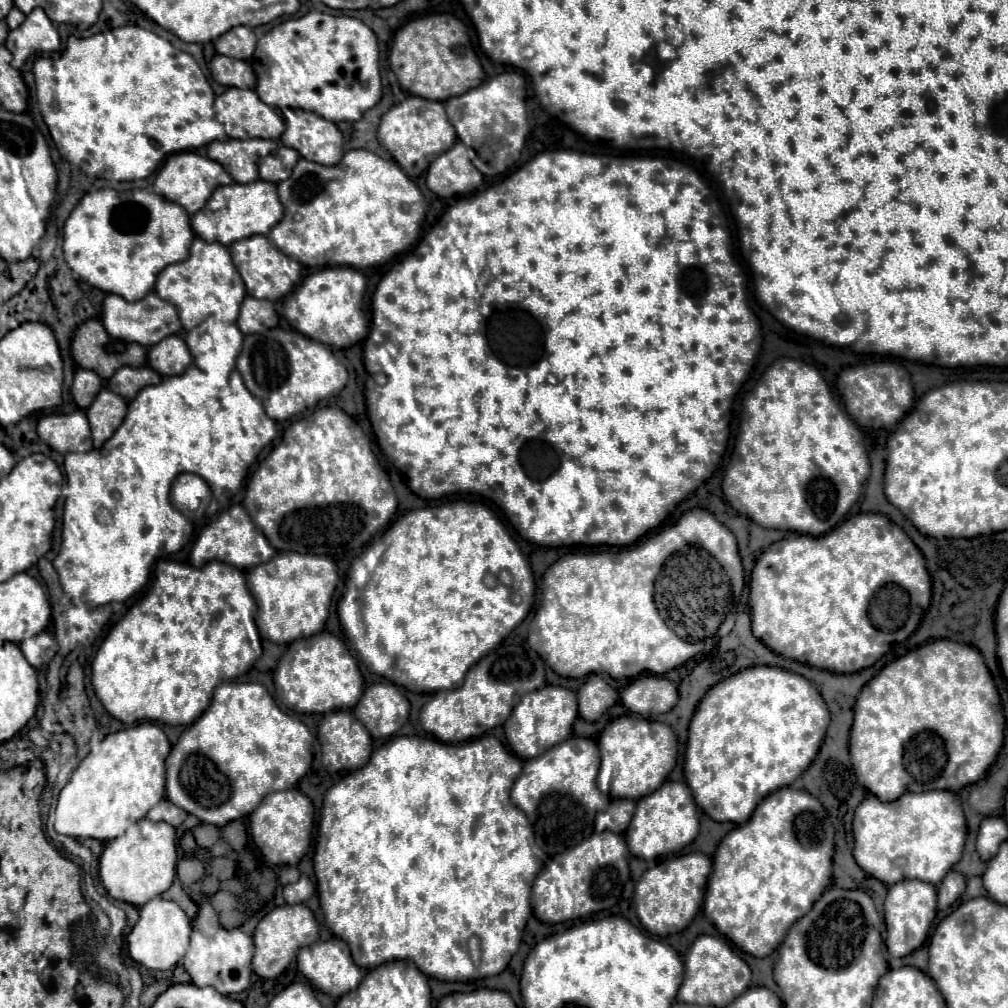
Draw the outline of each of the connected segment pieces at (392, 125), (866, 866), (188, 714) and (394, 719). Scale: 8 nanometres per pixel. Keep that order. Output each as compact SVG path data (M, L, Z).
M407 96L403 102L395 104L389 112L381 116L377 138L393 154L395 162L405 170L405 174L417 178L427 170L429 162L435 156L439 156L441 152L449 150L455 144L457 134L451 122L447 120L441 102L425 100L419 96Z
M929 790L929 792L905 792L905 796L893 802L881 802L869 794L855 812L853 818L855 862L873 878L883 884L895 884L903 878L917 878L931 884L939 884L943 876L959 862L967 826L961 802L955 792Z
M161 560L157 562L155 566L155 576L153 576L153 582L147 590L147 594L143 596L141 602L137 602L115 626L113 630L107 634L105 642L101 644L101 648L97 650L95 654L95 660L93 660L93 688L95 688L95 694L97 698L101 700L101 704L105 706L105 710L115 716L119 722L123 724L133 724L135 720L161 720L165 724L171 724L171 726L187 726L187 724L193 724L197 720L197 716L201 716L201 712L209 706L211 702L211 696L213 696L213 690L225 682L225 680L233 680L241 674L245 674L253 664L255 660L262 654L262 644L257 626L255 626L255 600L251 596L251 592L247 590L247 584L245 584L245 574L225 562L209 562L201 568L193 568L191 564L181 564L181 562L169 562L169 560Z
M377 682L365 688L363 698L355 706L353 714L373 738L385 738L395 734L409 718L409 700L401 694L401 688L391 682Z

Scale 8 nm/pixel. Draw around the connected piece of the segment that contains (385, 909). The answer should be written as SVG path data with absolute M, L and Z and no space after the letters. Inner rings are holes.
M399 736L391 742L383 744L373 752L369 762L347 774L341 782L331 786L323 798L323 810L317 830L317 844L313 856L313 868L317 876L317 892L321 910L325 916L325 924L333 936L347 942L351 956L361 968L375 968L389 960L407 960L411 958L425 976L433 976L437 980L447 982L465 982L501 974L511 956L519 948L521 932L531 914L529 896L531 884L537 872L544 866L541 860L542 849L536 844L534 833L527 816L511 802L511 786L521 772L521 760L509 752L495 736L479 736L469 738L457 744L445 744L435 738L417 738L417 736ZM481 958L479 966L471 960Z

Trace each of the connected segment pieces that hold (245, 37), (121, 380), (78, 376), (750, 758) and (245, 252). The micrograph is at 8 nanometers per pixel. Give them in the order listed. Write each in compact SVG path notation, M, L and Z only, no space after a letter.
M237 26L215 40L215 50L229 58L251 60L255 52L255 42L257 38L249 26Z
M125 366L111 376L111 380L107 382L107 388L123 396L125 400L133 400L133 396L137 396L141 388L149 384L159 384L159 382L161 382L161 376L149 366L141 366L141 368Z
M79 368L75 372L73 386L71 386L71 394L73 394L77 406L83 408L83 410L87 410L89 404L93 402L93 398L97 396L97 392L101 390L101 386L103 386L103 380L95 372Z
M751 666L715 684L699 702L685 750L685 782L697 806L717 822L745 824L755 806L771 792L791 786L815 760L829 724L829 710L815 686L793 672L773 666Z
M251 236L251 238L243 238L237 240L229 246L229 254L233 258L233 264L237 266L245 286L247 286L247 294L253 298L265 298L265 300L277 300L287 296L301 280L301 264L289 256L285 256L283 252L279 252L269 240L267 236Z

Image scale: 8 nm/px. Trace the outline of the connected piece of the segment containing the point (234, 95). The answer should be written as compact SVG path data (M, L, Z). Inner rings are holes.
M227 88L221 96L215 100L215 116L225 126L225 132L229 138L247 140L247 138L271 138L277 140L283 130L283 118L275 112L275 108L267 106L255 90L241 90L241 88Z

